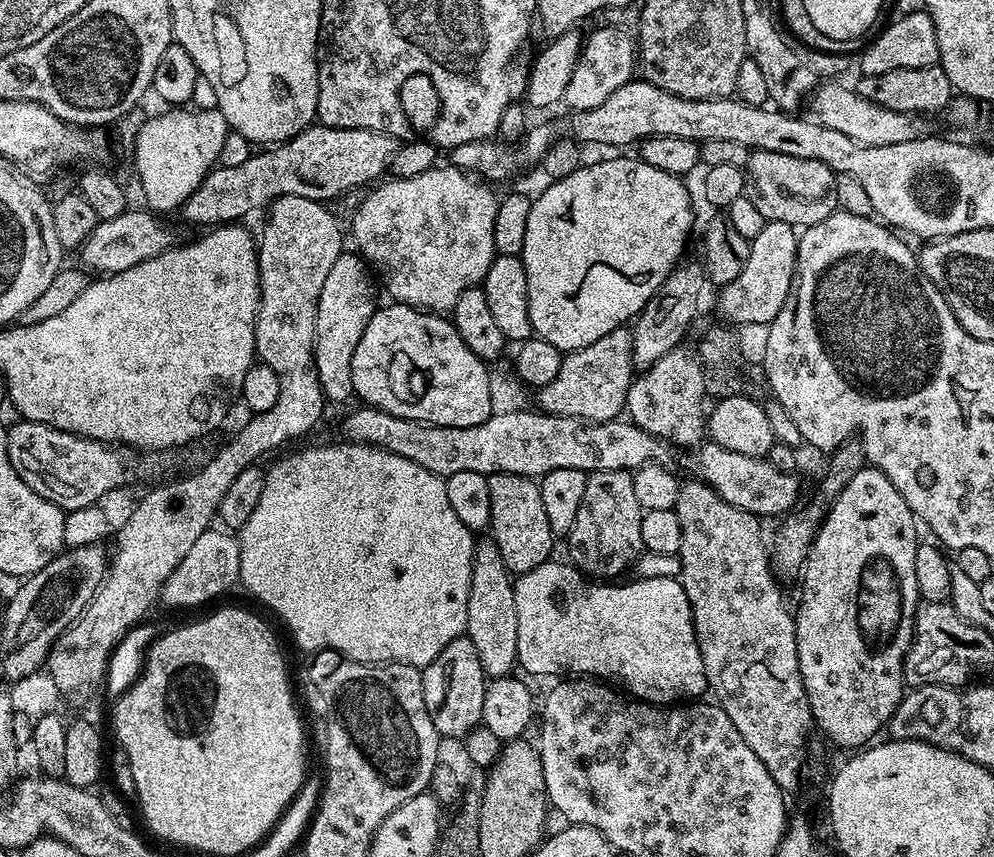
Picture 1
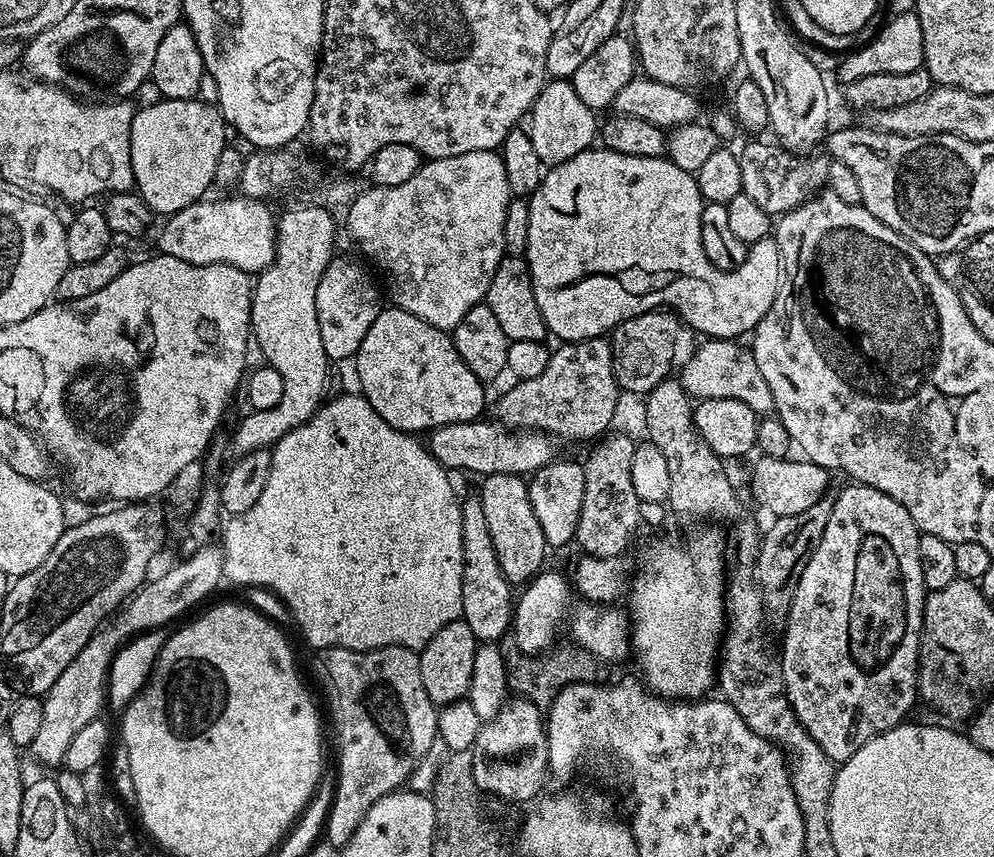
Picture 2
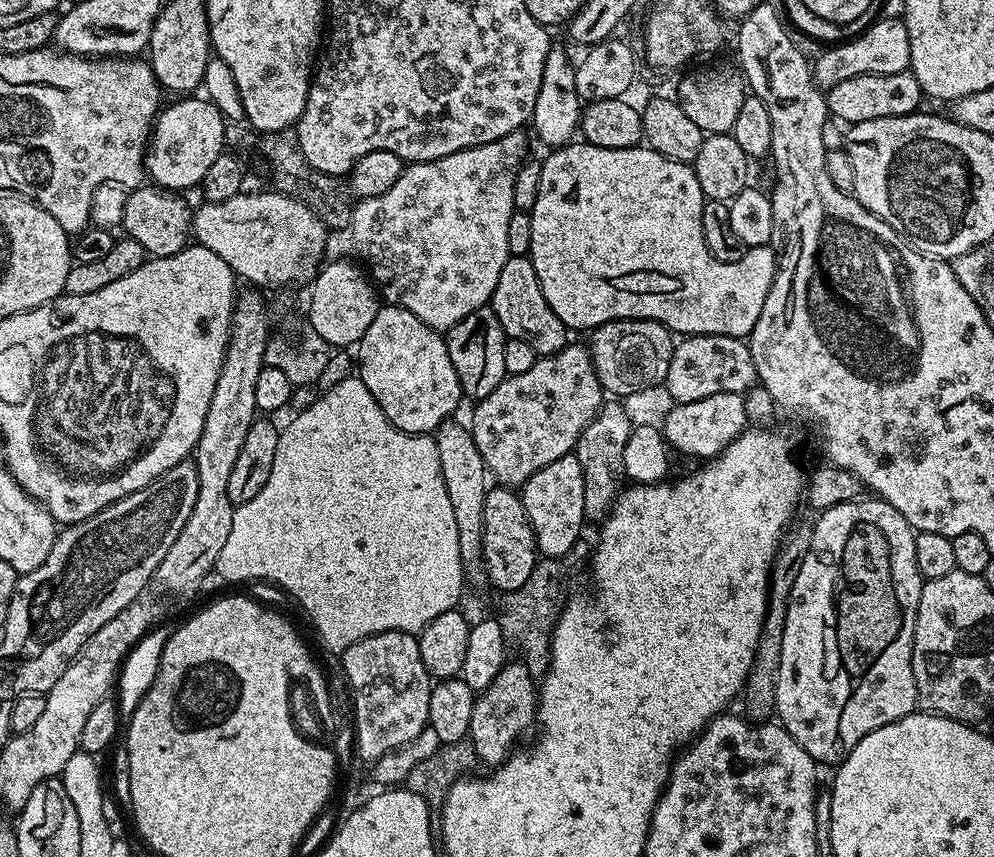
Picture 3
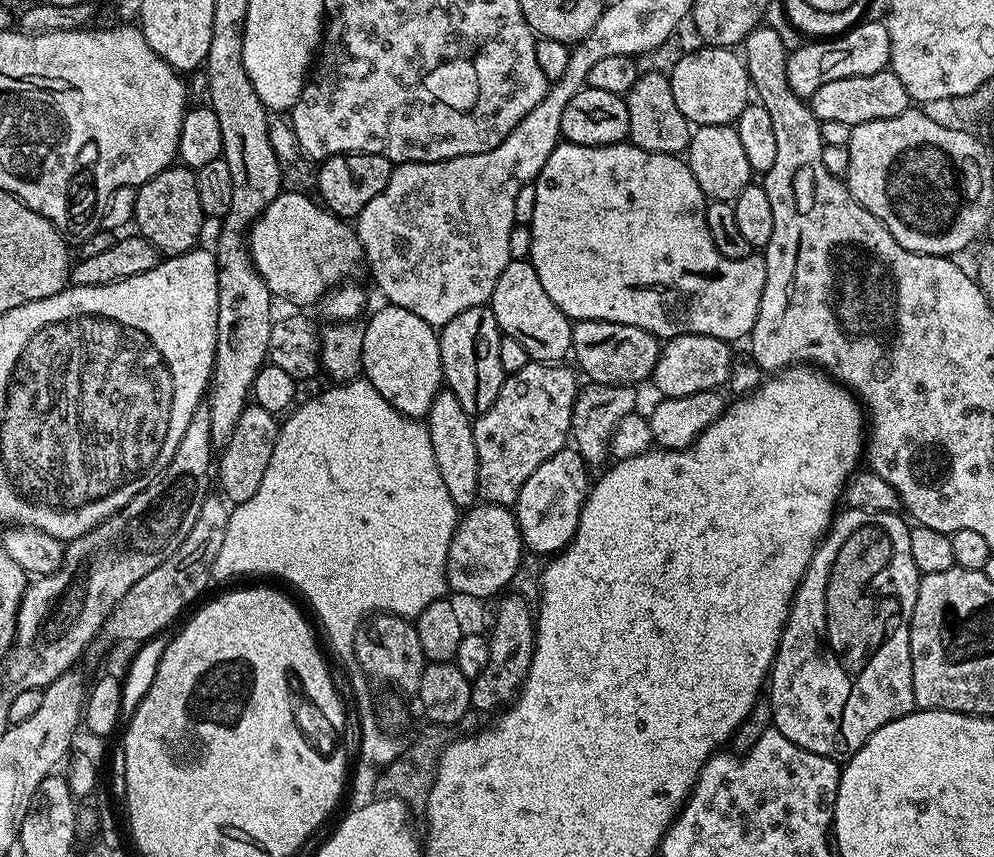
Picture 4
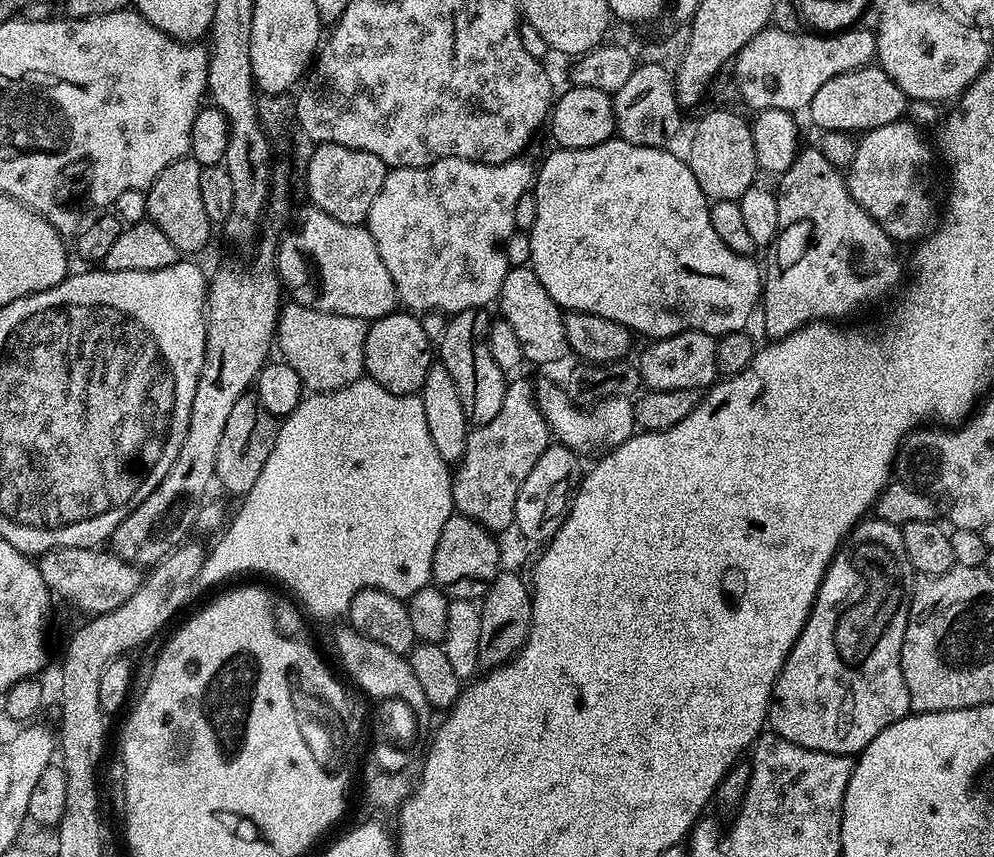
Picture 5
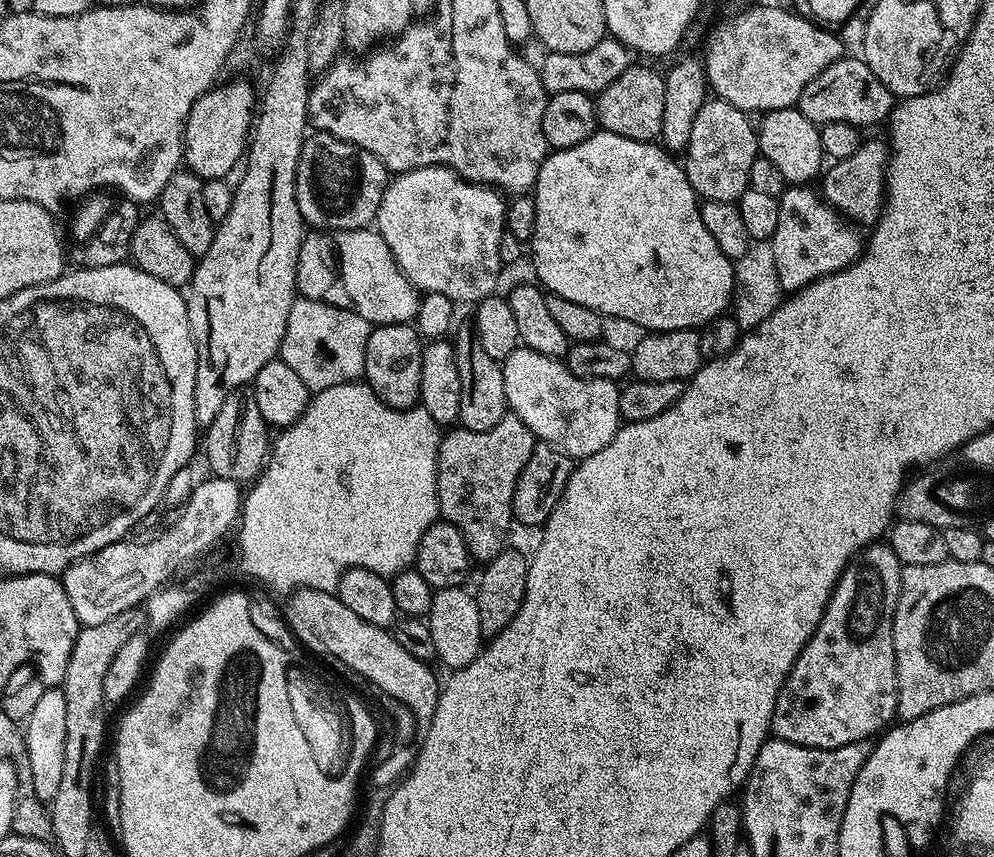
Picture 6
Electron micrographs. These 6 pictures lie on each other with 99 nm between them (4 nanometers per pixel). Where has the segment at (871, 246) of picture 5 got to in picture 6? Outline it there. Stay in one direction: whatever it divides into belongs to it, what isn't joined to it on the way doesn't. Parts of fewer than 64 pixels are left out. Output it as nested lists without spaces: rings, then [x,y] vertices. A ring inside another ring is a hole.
[[[788,186],[785,192],[779,193],[778,199],[778,230],[774,230],[770,241],[774,261],[777,266],[778,282],[785,293],[797,292],[800,288],[807,288],[823,277],[834,274],[846,266],[855,264],[862,255],[862,236],[858,233],[857,225],[847,221],[836,209],[831,208],[819,191],[812,186]]]

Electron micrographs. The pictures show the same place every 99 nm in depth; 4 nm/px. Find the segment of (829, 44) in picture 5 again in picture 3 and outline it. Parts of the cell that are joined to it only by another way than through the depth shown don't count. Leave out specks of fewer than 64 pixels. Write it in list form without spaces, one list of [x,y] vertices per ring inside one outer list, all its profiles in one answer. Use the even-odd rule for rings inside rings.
[[[873,19],[859,34],[851,38],[833,43],[817,60],[814,60],[816,86],[827,90],[838,86],[838,82],[846,82],[846,78],[858,78],[862,74],[898,74],[909,71],[910,34],[906,34],[903,19]]]

